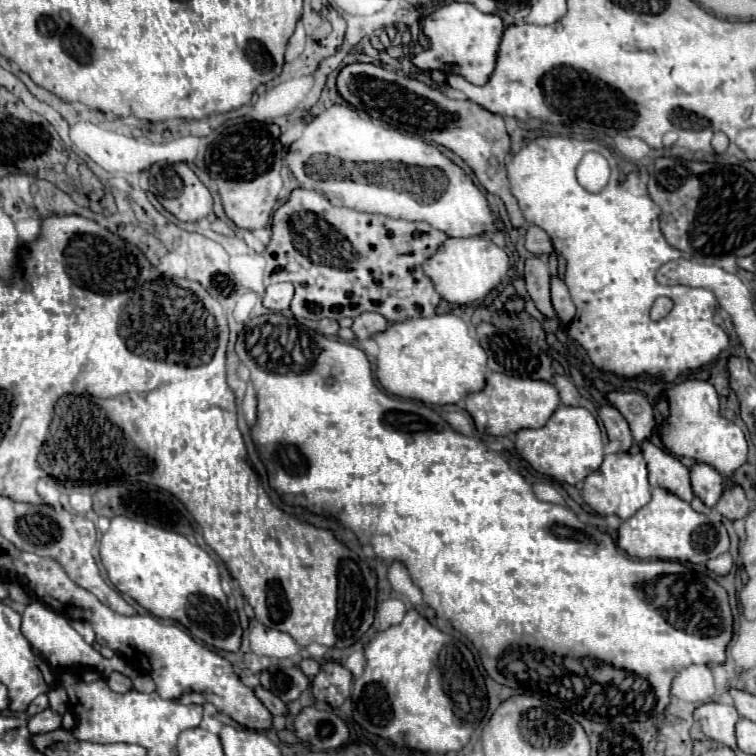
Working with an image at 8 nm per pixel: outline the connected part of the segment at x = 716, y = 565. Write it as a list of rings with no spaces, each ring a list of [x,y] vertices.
[[[725,552],[725,554],[719,554],[717,558],[711,558],[709,562],[707,562],[707,568],[711,570],[711,572],[715,572],[715,574],[727,574],[729,570],[731,570],[731,566],[733,566],[733,562],[731,562],[731,554],[729,552]]]

